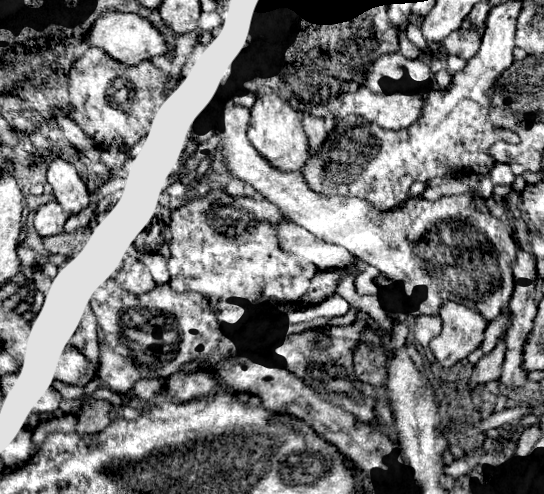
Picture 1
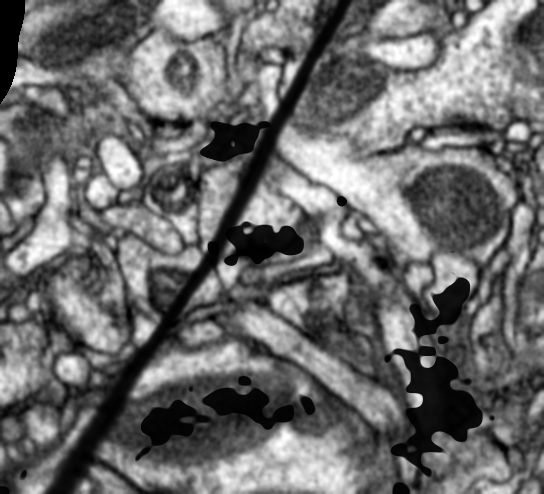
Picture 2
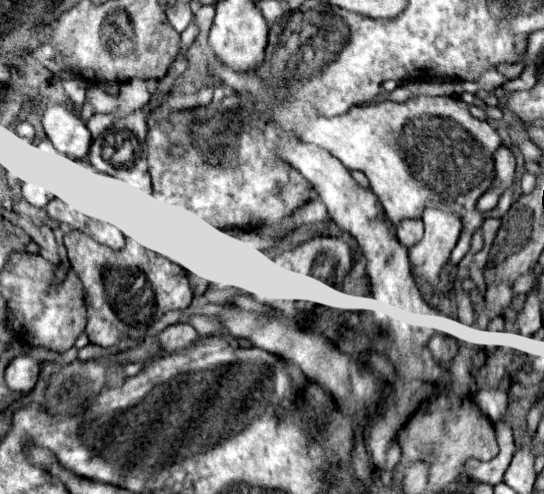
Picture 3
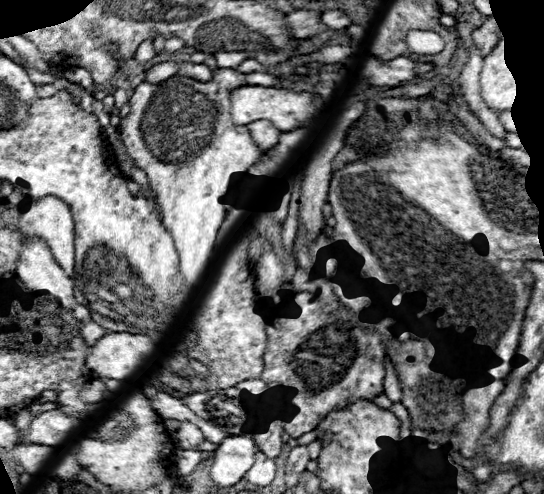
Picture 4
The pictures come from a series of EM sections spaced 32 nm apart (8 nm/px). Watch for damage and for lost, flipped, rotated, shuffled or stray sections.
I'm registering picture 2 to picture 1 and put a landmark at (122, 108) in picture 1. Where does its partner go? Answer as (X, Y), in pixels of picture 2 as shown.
(182, 83)

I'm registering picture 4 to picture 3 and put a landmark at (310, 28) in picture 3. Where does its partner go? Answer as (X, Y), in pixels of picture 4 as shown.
(101, 291)

